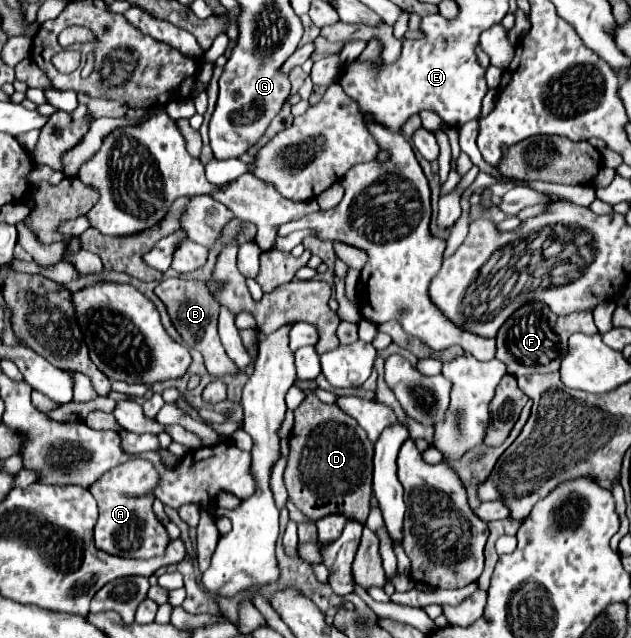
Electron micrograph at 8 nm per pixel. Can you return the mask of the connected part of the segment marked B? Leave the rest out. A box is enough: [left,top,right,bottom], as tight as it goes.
[154,279,238,377]

